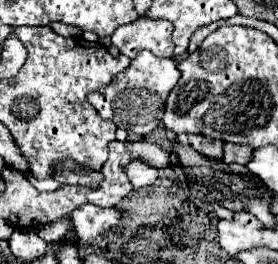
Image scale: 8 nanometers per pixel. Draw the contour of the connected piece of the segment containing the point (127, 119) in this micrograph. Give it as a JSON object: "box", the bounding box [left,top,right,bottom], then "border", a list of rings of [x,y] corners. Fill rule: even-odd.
{"box":[89,52,181,136],"border":[[[139,52],[139,56],[131,60],[129,68],[119,76],[115,76],[115,80],[103,92],[93,92],[89,96],[89,102],[97,108],[101,116],[113,120],[119,128],[133,130],[145,136],[161,124],[167,96],[177,86],[179,78],[181,72],[173,58],[159,58],[153,56],[153,52]],[[123,90],[147,90],[147,92],[123,92]]]}

